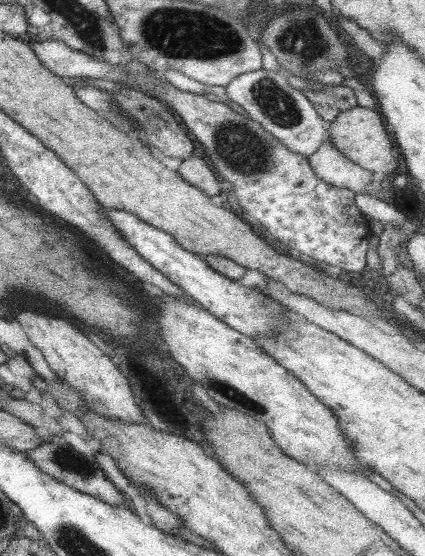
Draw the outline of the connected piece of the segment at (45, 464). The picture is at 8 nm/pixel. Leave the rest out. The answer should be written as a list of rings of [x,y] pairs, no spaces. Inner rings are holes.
[[[47,439],[42,444],[39,444],[34,450],[28,450],[26,459],[28,459],[39,471],[47,474],[48,477],[63,483],[65,486],[70,486],[72,489],[78,490],[84,495],[98,498],[99,501],[113,507],[125,507],[128,505],[126,497],[123,493],[117,491],[112,483],[108,481],[95,462],[94,453],[90,455],[77,454],[70,446],[62,440]]]

